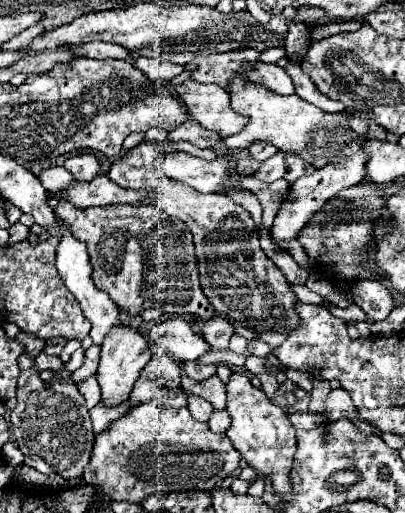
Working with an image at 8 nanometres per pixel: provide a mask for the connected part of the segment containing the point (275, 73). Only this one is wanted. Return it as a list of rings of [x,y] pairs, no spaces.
[[[259,62],[259,64],[255,64],[255,68],[247,66],[245,68],[245,76],[249,76],[257,84],[267,84],[267,88],[273,88],[273,92],[295,94],[293,80],[277,64],[263,64],[263,62]]]

